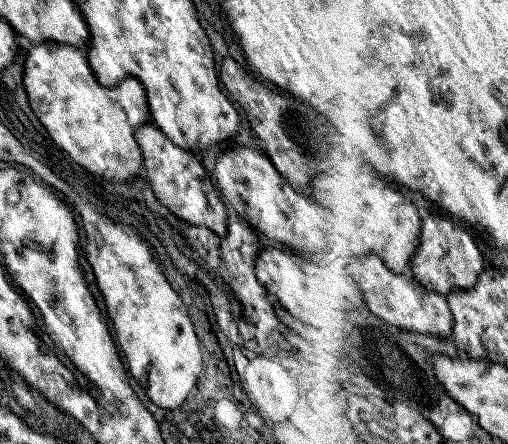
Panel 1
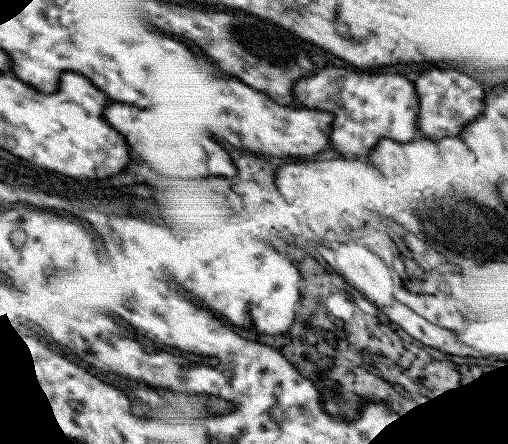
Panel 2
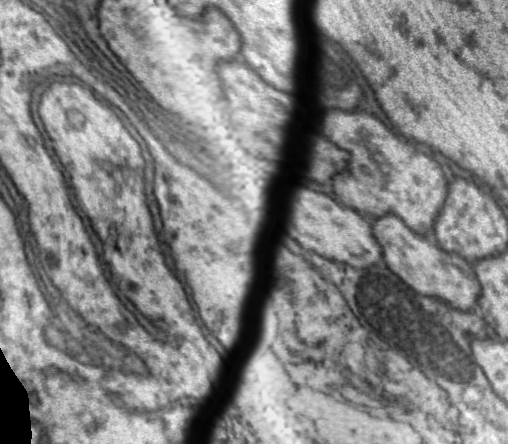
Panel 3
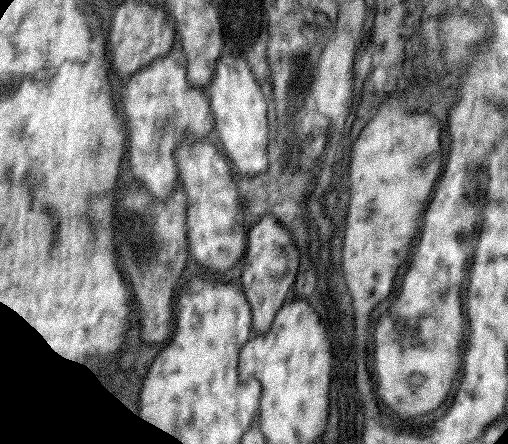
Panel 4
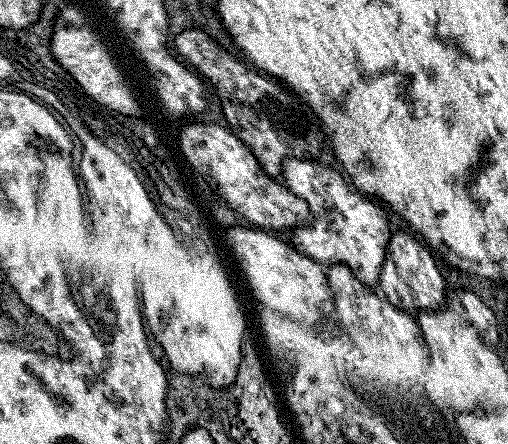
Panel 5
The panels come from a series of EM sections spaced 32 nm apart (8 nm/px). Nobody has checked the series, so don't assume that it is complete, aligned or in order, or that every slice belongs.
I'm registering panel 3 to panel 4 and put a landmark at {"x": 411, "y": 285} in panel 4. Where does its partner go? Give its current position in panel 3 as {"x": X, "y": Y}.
{"x": 140, "y": 214}

